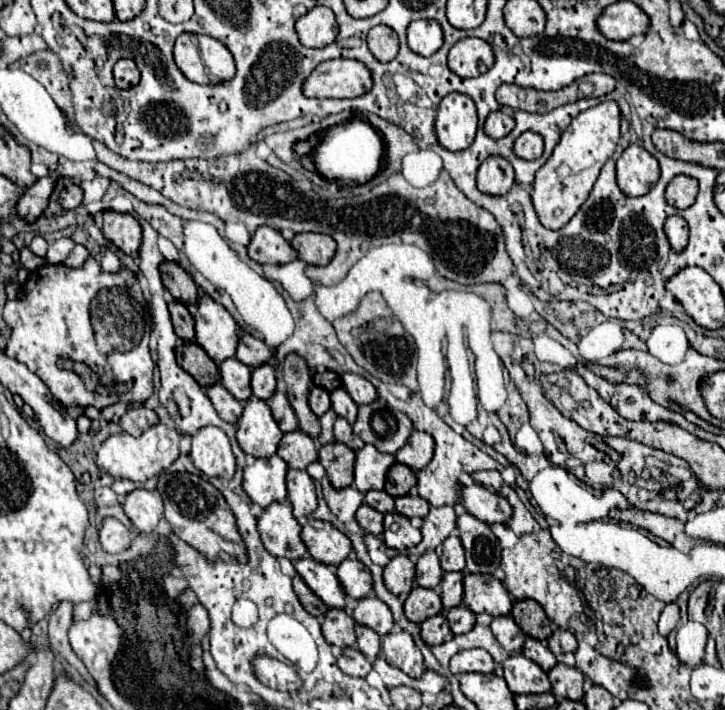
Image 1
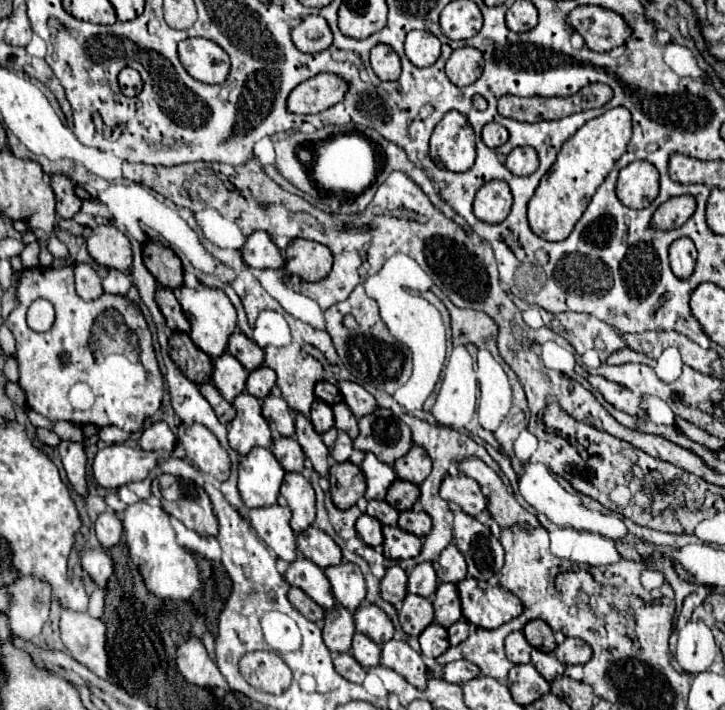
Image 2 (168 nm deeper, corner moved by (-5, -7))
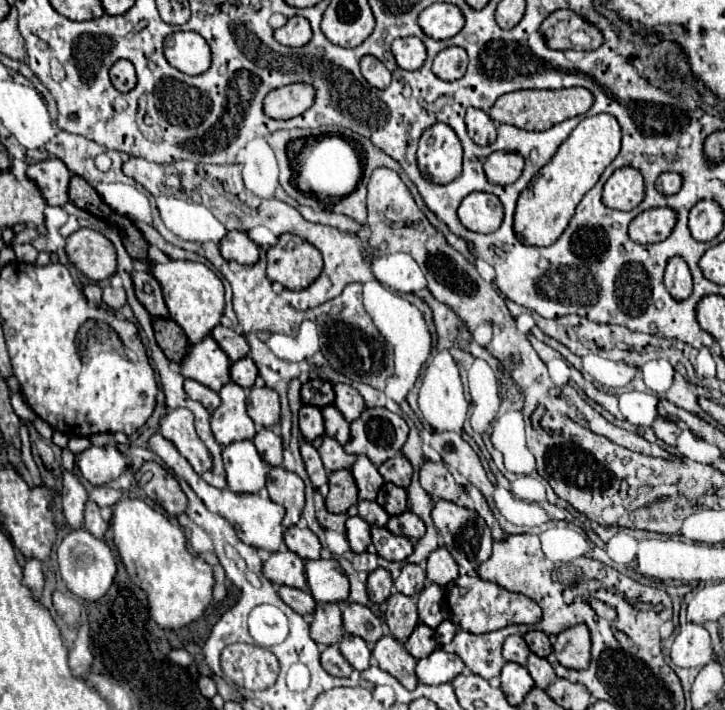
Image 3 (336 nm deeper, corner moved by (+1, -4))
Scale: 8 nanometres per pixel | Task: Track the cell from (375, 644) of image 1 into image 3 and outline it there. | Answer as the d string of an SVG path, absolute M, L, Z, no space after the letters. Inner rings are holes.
M346 633L344 639L342 639L342 643L340 643L340 651L342 651L342 655L346 657L346 661L348 661L354 669L364 671L364 669L370 667L372 651L368 649L368 645L366 645L366 641L364 641L362 637Z

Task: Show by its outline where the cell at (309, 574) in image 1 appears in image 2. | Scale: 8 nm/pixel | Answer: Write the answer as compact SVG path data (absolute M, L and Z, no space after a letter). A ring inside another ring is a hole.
M304 556L296 558L288 566L284 578L290 586L298 586L300 590L304 590L322 608L334 606L334 596L332 596L330 584L328 584L322 568L318 568L312 560L308 560Z

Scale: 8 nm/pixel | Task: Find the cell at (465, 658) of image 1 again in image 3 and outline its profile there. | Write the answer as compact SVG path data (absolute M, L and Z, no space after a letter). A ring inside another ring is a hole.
M436 649L428 657L420 659L416 665L416 675L420 683L426 685L442 685L450 683L454 677L458 677L464 671L464 661L458 655L446 653L442 649Z

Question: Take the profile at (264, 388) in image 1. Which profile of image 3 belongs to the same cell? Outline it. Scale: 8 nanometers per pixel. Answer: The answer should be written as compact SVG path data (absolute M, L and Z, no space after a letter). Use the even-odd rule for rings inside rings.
M244 357L236 363L232 363L230 367L230 377L236 385L244 387L244 389L250 389L258 377L258 367L256 363L250 359L250 357Z

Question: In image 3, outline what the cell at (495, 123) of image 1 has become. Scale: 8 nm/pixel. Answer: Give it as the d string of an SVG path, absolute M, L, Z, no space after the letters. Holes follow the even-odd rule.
M470 107L466 113L466 127L468 135L476 145L490 145L496 141L496 127L494 121L488 117L488 113Z

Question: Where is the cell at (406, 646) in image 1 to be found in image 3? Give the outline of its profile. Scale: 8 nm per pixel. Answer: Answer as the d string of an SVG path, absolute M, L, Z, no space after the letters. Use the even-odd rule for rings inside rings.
M392 635L382 637L374 649L372 649L374 659L378 661L378 667L388 671L392 677L396 677L406 689L416 689L418 685L418 677L414 673L416 667L416 659L404 649L404 645L394 639Z

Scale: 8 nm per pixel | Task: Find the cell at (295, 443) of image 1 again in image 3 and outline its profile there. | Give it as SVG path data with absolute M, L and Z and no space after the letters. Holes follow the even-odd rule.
M266 427L258 429L258 433L254 437L254 445L268 465L272 465L272 467L282 465L282 459L284 459L282 457L282 451L284 451L282 439L272 429L266 429Z

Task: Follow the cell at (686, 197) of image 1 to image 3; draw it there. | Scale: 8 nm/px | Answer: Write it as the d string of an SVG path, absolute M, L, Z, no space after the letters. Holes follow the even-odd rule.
M656 207L642 211L630 223L630 237L638 243L658 243L666 239L678 221L678 213L670 207Z

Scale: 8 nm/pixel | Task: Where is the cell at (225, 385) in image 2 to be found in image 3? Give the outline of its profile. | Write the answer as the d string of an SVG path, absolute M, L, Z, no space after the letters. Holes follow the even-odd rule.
M208 335L204 341L190 347L188 355L180 363L180 373L214 391L220 391L230 381L230 365L232 363L226 353Z

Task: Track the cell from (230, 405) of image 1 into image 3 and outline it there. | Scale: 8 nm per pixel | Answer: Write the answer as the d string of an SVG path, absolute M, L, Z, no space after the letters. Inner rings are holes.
M186 379L186 381L184 381L184 389L186 389L186 393L188 393L190 399L200 401L210 413L214 413L214 411L218 409L220 397L218 397L218 393L212 391L210 387L206 387L206 385L202 385L202 383L194 381L194 379Z

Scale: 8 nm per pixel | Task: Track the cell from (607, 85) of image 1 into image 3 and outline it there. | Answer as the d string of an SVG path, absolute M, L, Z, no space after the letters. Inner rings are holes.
M570 87L570 89L558 89L558 91L512 91L496 99L494 107L490 109L490 117L498 123L508 123L520 129L530 129L530 131L542 131L548 129L564 119L576 117L580 113L586 113L594 103L592 91L584 87Z

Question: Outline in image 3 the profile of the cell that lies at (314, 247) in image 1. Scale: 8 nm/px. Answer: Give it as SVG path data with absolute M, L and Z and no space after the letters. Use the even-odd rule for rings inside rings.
M284 233L268 251L266 273L286 289L304 289L322 273L322 253L298 235Z

